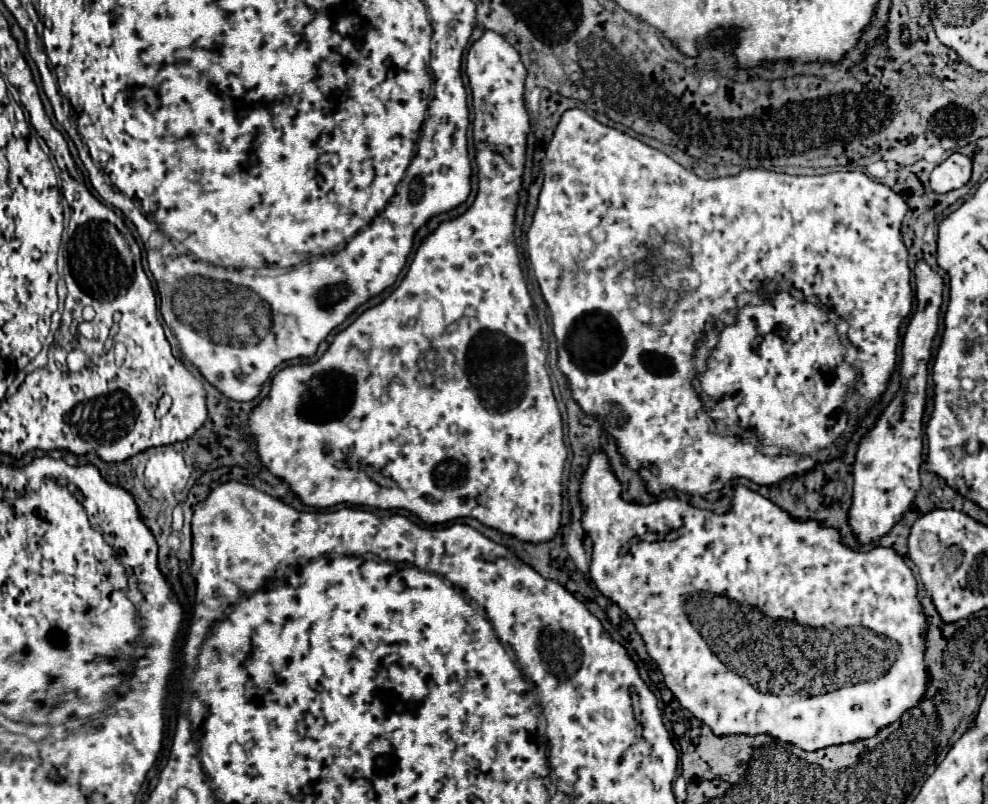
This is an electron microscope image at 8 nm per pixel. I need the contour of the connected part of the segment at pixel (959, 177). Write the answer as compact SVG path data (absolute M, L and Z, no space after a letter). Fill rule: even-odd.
M951 154L943 164L931 172L931 188L935 192L949 192L961 188L971 178L971 160L963 154Z

